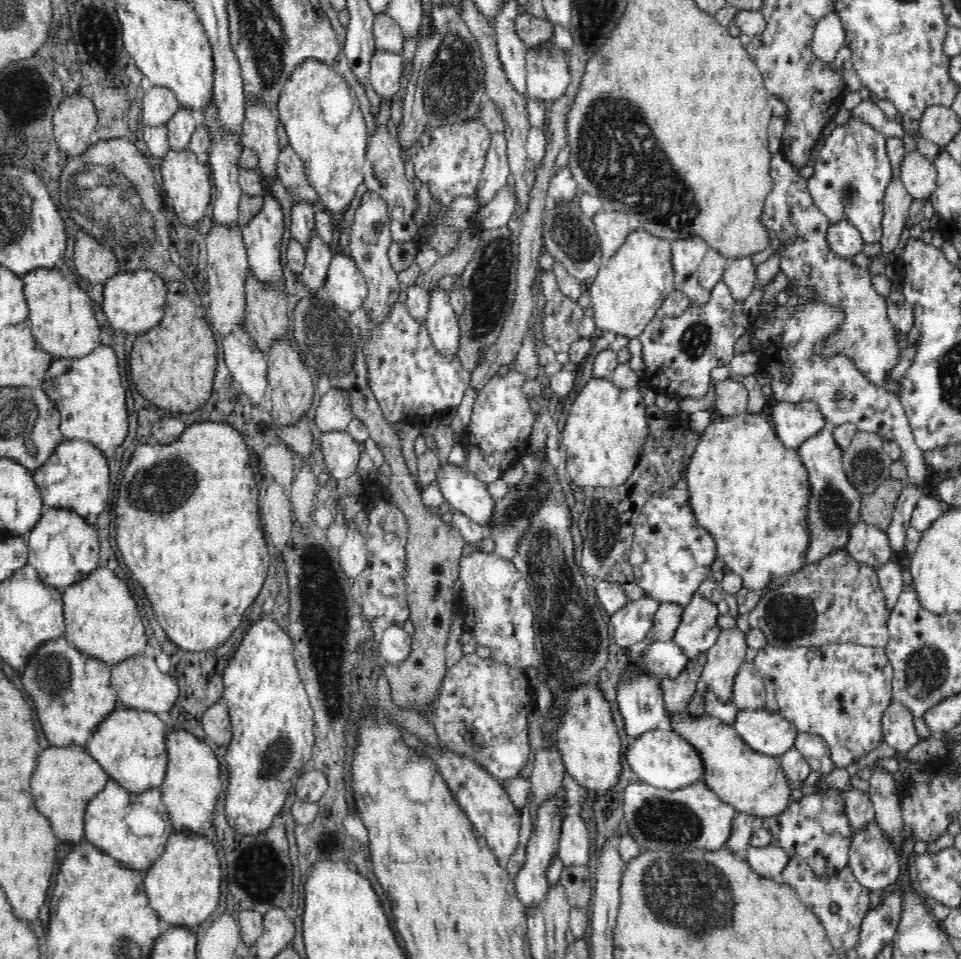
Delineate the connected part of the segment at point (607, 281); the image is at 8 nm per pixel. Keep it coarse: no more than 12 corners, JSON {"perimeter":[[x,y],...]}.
{"perimeter":[[638,228],[588,284],[597,332],[639,337],[677,289],[673,240]]}

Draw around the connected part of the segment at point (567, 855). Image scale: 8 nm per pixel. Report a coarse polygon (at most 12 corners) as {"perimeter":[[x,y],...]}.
{"perimeter":[[575,809],[562,821],[558,857],[564,867],[590,860],[590,834]]}

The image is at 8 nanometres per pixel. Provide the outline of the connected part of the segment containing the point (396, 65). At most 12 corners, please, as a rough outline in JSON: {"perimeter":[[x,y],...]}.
{"perimeter":[[377,51],[369,80],[390,100],[401,90],[402,54]]}

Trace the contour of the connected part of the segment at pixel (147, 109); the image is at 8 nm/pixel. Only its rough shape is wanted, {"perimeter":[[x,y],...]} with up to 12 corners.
{"perimeter":[[168,88],[143,93],[145,126],[161,127],[177,114],[179,102]]}

